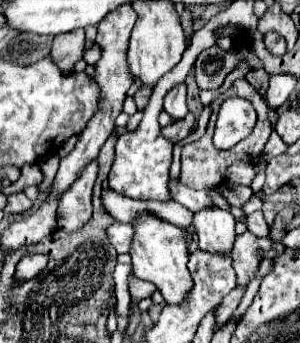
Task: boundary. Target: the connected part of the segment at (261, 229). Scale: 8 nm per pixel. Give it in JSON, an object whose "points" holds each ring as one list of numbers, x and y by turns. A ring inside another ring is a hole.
{"points":[[261,210,249,214,247,220,245,220,245,224,247,224,247,230,253,232,255,236,267,236,267,234,269,234,269,226,267,226,267,222,263,220,263,212,261,212]]}

